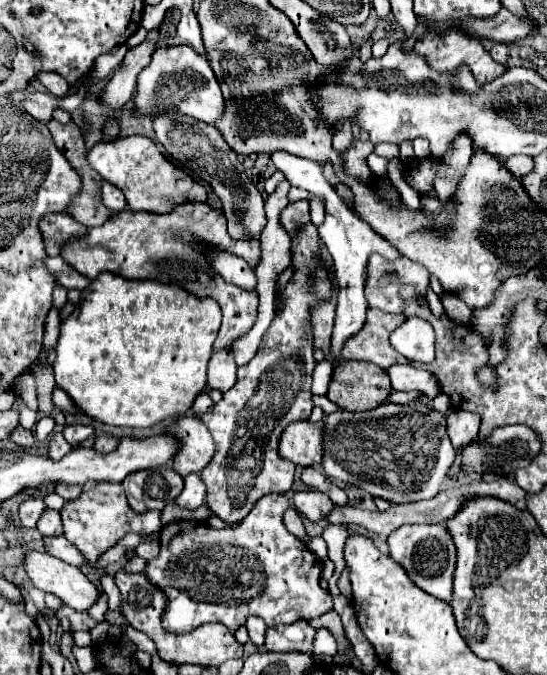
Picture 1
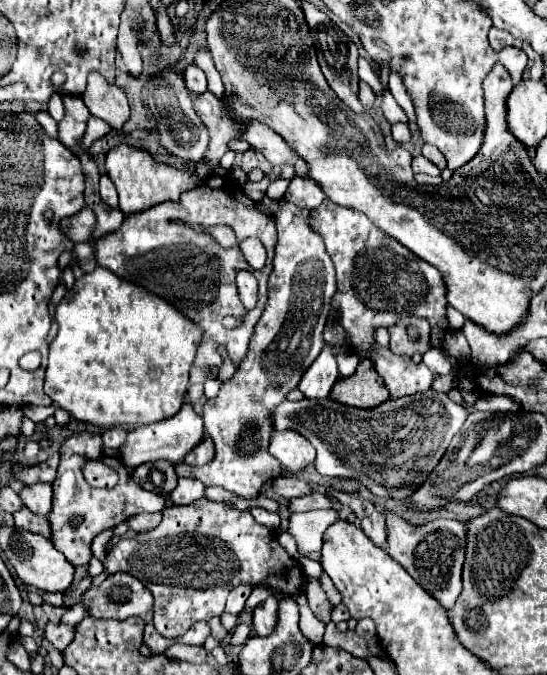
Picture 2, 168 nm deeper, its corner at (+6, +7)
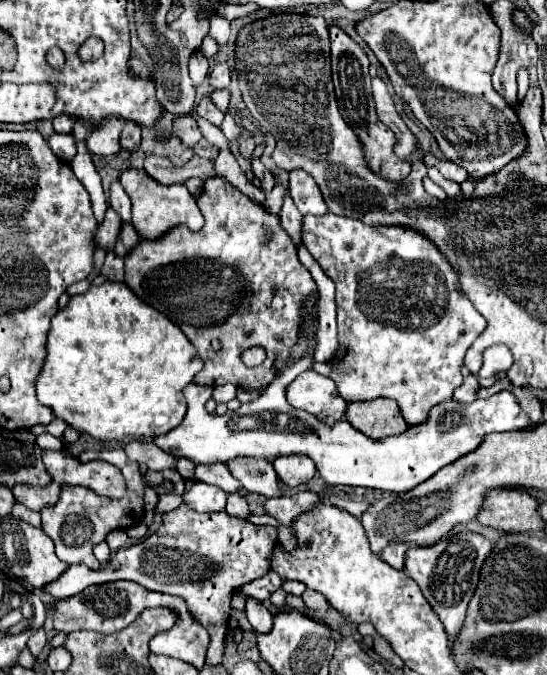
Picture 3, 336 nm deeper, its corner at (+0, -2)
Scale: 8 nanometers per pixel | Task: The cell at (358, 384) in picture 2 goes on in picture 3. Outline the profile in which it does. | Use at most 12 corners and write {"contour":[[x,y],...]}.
{"contour":[[395,399],[349,403],[345,419],[369,437],[403,433]]}

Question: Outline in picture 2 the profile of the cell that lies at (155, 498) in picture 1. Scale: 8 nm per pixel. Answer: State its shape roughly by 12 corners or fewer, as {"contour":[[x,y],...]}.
{"contour":[[167,460],[135,468],[143,488],[169,494],[177,486],[175,466]]}

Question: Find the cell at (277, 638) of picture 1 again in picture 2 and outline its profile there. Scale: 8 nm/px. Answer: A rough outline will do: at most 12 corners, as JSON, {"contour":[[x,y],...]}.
{"contour":[[269,596],[253,610],[253,630],[267,636],[277,622],[277,600]]}

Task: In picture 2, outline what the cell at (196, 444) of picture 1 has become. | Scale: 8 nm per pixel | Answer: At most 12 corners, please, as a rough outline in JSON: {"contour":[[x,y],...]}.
{"contour":[[213,440],[185,456],[185,464],[203,466],[215,458]]}

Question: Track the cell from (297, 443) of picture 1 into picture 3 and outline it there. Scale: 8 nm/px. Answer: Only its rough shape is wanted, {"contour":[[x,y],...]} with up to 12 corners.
{"contour":[[277,457],[281,483],[297,487],[317,471],[311,457]]}

